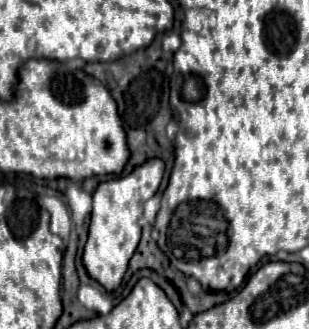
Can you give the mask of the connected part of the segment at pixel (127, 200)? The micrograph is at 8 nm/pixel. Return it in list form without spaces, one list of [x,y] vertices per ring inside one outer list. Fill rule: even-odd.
[[[148,159],[142,165],[134,167],[128,175],[118,175],[114,179],[98,183],[92,193],[92,213],[90,213],[90,227],[88,239],[84,245],[82,261],[92,279],[96,279],[106,291],[114,291],[128,269],[128,261],[134,255],[142,227],[138,219],[142,217],[142,203],[150,199],[162,181],[164,175],[164,161],[162,159]]]

